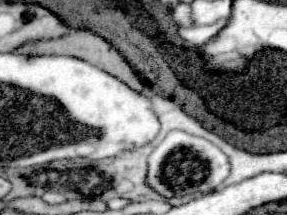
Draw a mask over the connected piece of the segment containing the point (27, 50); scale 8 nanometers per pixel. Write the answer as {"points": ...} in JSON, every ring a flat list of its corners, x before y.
{"points":[[72,29,68,35,64,37,58,37,58,39,48,39,48,41,30,41,26,45,22,45,20,49,16,49,18,53,24,53,24,55,70,55,70,57,78,57,78,59,84,59,96,67,100,67,102,71,118,77,122,83,126,83,130,89,134,91,142,91,144,85,142,81,138,79,138,75,132,71,132,67,126,63,126,59,122,59,122,55,102,37,98,37,96,33,92,31,86,31,86,29]]}

